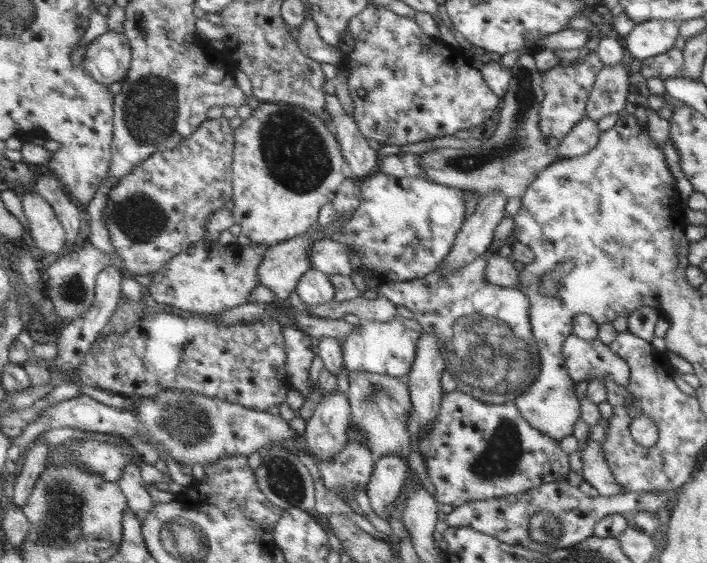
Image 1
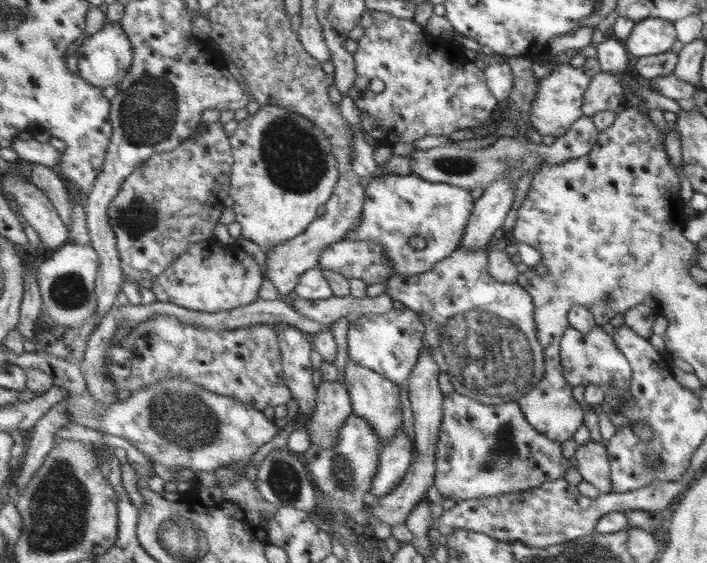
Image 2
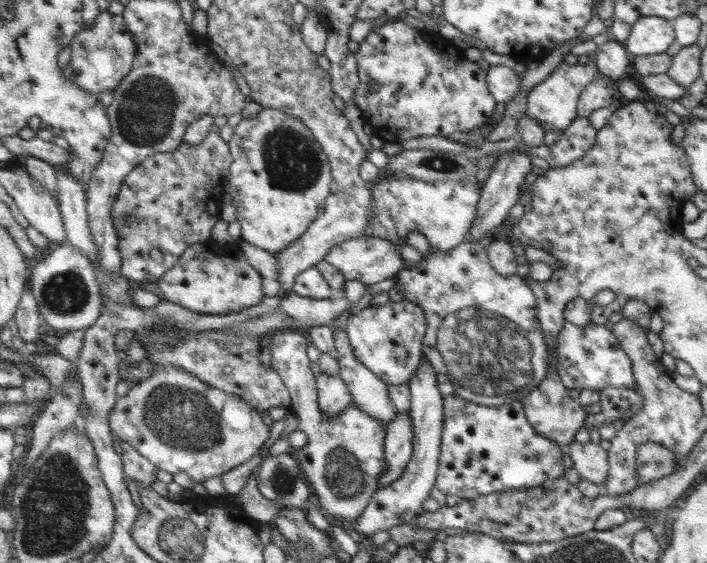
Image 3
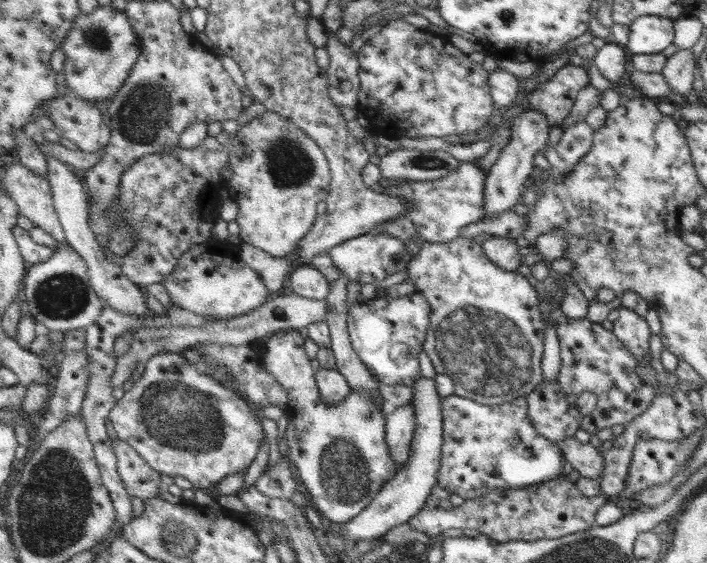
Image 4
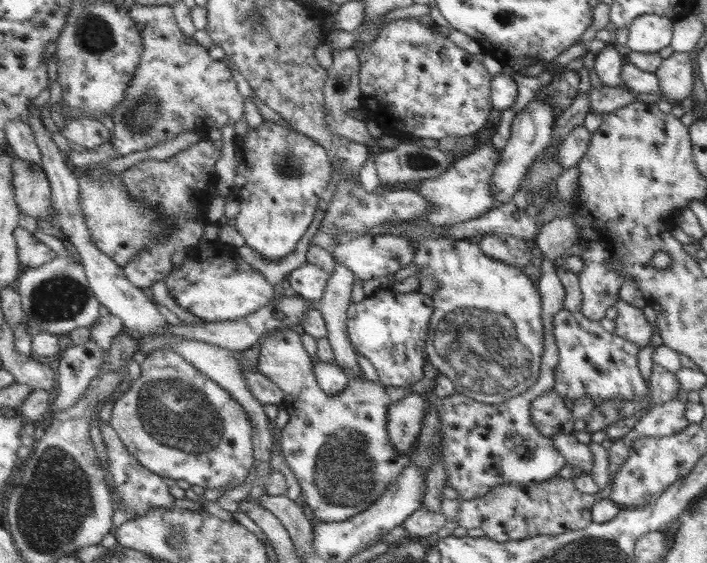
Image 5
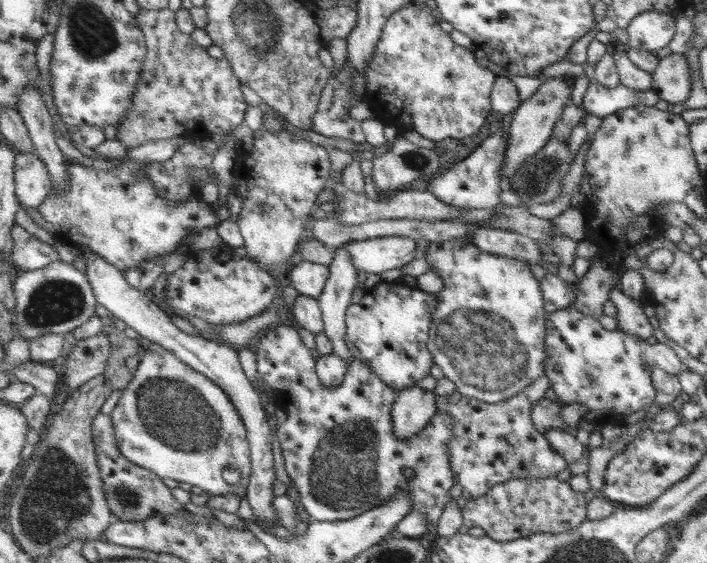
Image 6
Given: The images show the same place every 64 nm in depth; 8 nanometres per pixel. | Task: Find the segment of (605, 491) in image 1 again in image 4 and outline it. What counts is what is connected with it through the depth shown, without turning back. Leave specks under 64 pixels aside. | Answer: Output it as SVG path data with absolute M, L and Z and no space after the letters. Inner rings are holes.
M567 436L561 442L557 442L557 448L561 450L563 462L569 462L571 468L579 472L579 476L595 480L601 476L603 458L591 444L583 444L575 436Z

